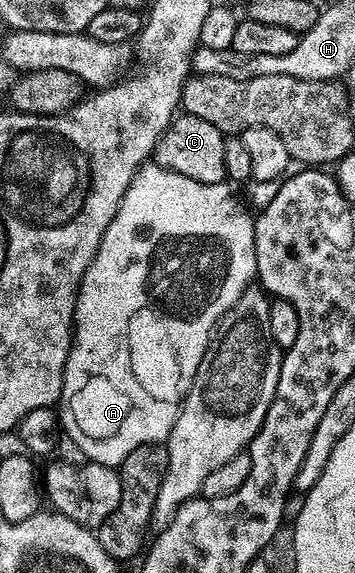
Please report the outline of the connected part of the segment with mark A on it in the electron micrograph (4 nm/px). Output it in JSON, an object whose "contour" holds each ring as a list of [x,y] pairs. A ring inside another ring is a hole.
{"contour":[[[145,164],[137,170],[134,180],[130,180],[130,188],[120,201],[114,220],[110,220],[110,228],[100,241],[98,252],[89,264],[84,279],[80,282],[80,290],[76,293],[76,321],[72,327],[72,347],[64,365],[64,383],[58,403],[58,413],[63,433],[74,440],[74,444],[82,447],[89,462],[97,462],[99,466],[118,468],[139,446],[160,444],[167,439],[174,428],[180,406],[188,395],[190,384],[198,372],[198,364],[202,364],[202,356],[208,350],[208,344],[214,331],[219,327],[224,313],[242,296],[247,286],[253,285],[256,278],[256,257],[254,256],[253,215],[248,215],[249,207],[232,195],[233,187],[219,182],[218,184],[202,184],[198,180],[190,180],[186,176],[178,176],[166,168],[155,164]]]}

